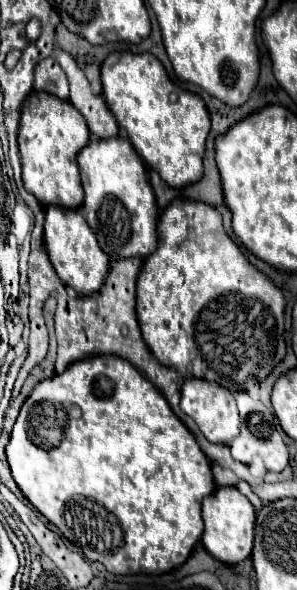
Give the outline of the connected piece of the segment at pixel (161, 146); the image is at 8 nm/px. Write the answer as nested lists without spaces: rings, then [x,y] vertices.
[[[112,52],[100,72],[102,96],[142,160],[174,188],[196,182],[202,176],[204,144],[210,132],[210,116],[202,98],[170,82],[164,66],[150,52]]]

